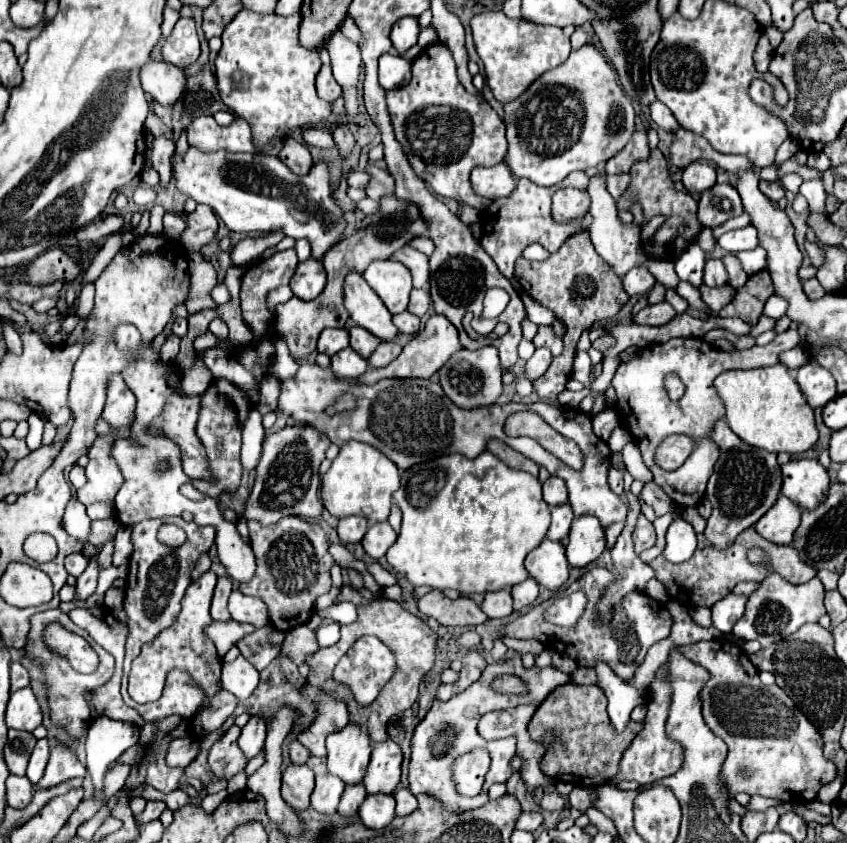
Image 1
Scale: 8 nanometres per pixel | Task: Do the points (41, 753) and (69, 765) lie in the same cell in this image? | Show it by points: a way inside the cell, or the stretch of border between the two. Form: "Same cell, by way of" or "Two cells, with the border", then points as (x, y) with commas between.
Two cells, with the border (35, 786), (37, 785), (37, 782), (39, 782), (39, 780), (41, 780), (41, 778), (43, 777), (45, 768), (47, 767), (50, 758), (51, 745)

